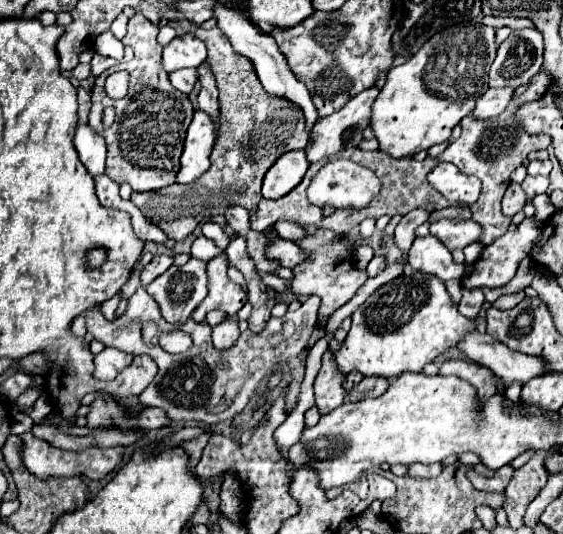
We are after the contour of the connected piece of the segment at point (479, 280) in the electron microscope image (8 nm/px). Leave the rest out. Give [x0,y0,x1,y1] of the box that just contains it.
[462,218,540,290]

